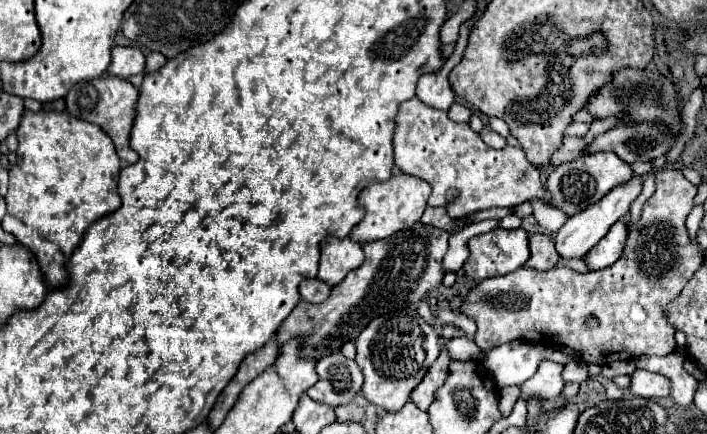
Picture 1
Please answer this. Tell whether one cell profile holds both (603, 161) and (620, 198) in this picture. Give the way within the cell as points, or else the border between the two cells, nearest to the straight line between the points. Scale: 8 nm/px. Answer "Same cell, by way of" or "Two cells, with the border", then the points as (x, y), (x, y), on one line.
Two cells, with the border (568, 218), (578, 214), (578, 212), (587, 207), (593, 206), (596, 202), (602, 201), (602, 198), (609, 195), (612, 190), (629, 182), (635, 175)

